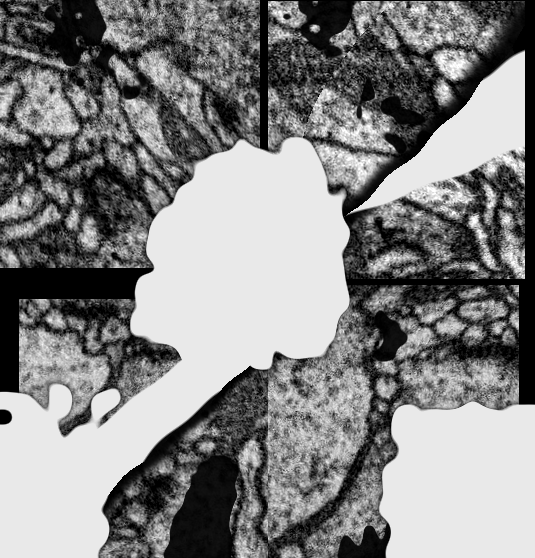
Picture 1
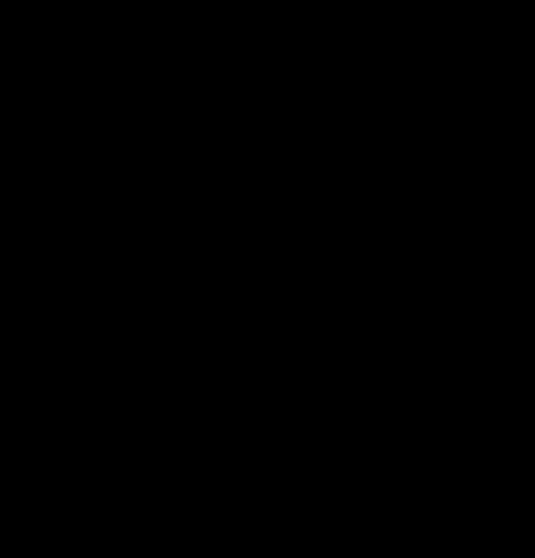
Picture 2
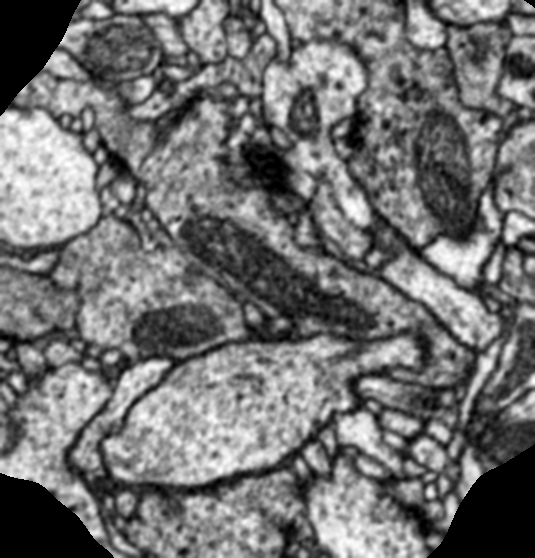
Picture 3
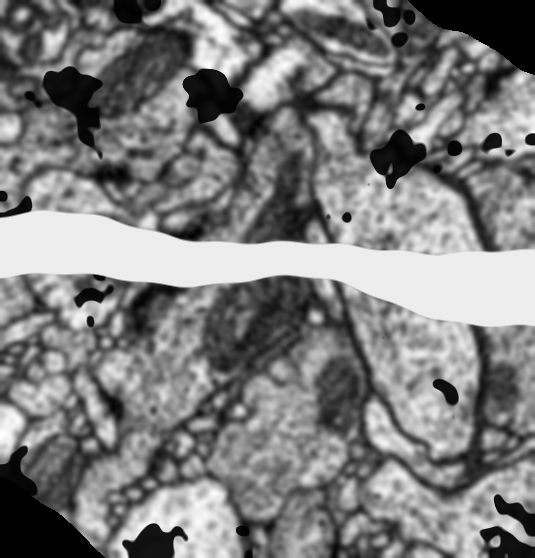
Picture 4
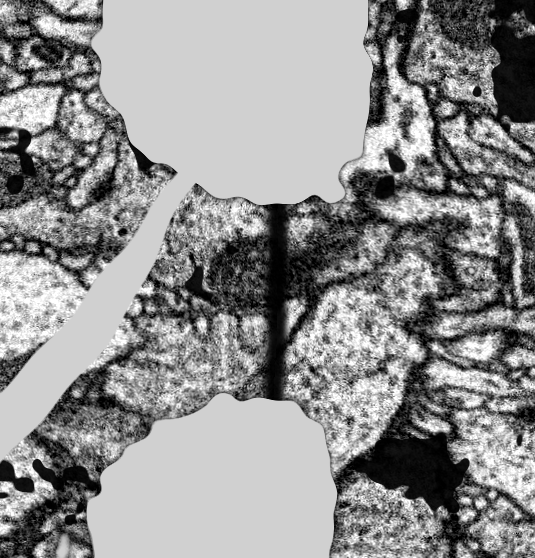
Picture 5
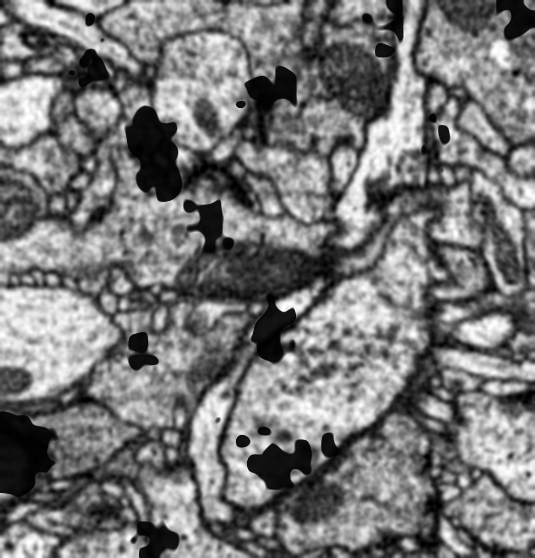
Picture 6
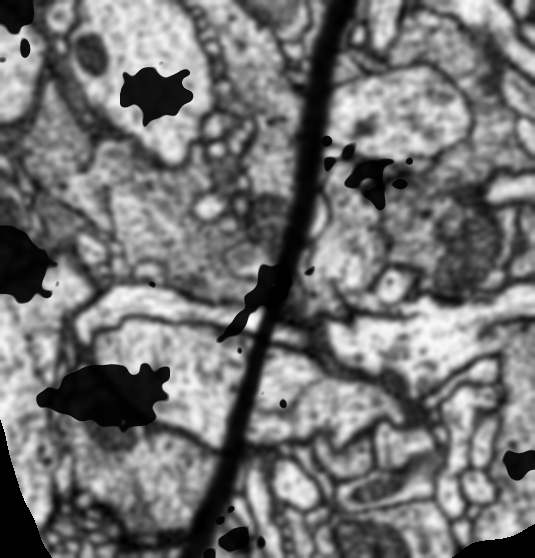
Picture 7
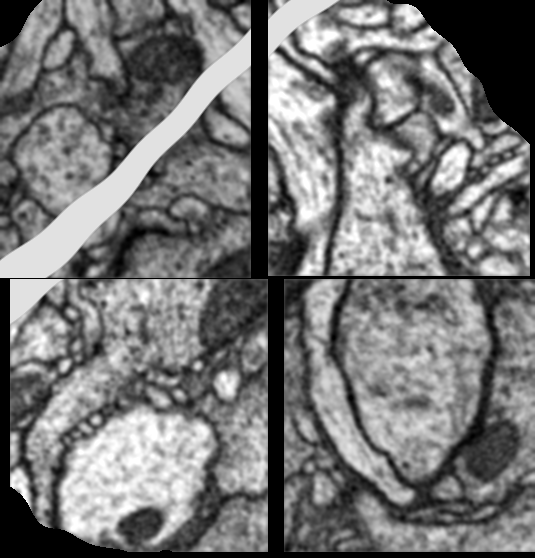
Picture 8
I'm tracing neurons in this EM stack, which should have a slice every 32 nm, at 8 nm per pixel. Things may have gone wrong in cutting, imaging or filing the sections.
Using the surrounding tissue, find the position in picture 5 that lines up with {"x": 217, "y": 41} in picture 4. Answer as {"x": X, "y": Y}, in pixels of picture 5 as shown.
{"x": 401, "y": 149}

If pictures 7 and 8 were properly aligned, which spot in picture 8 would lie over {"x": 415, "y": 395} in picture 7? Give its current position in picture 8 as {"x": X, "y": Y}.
{"x": 332, "y": 98}

